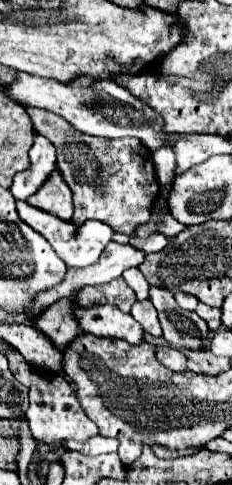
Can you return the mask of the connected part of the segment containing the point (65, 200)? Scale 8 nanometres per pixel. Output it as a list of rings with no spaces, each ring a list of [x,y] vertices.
[[[58,167],[52,171],[52,177],[48,177],[48,181],[44,181],[44,185],[32,197],[28,197],[28,203],[64,221],[72,219],[72,191],[62,179]]]

